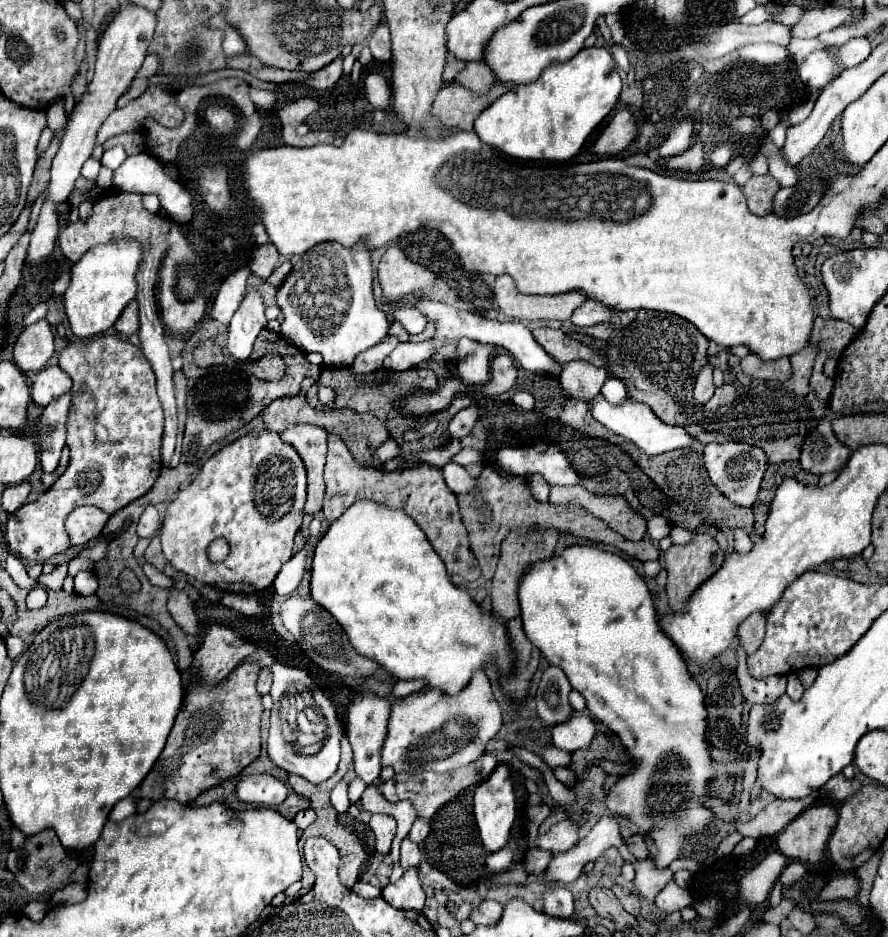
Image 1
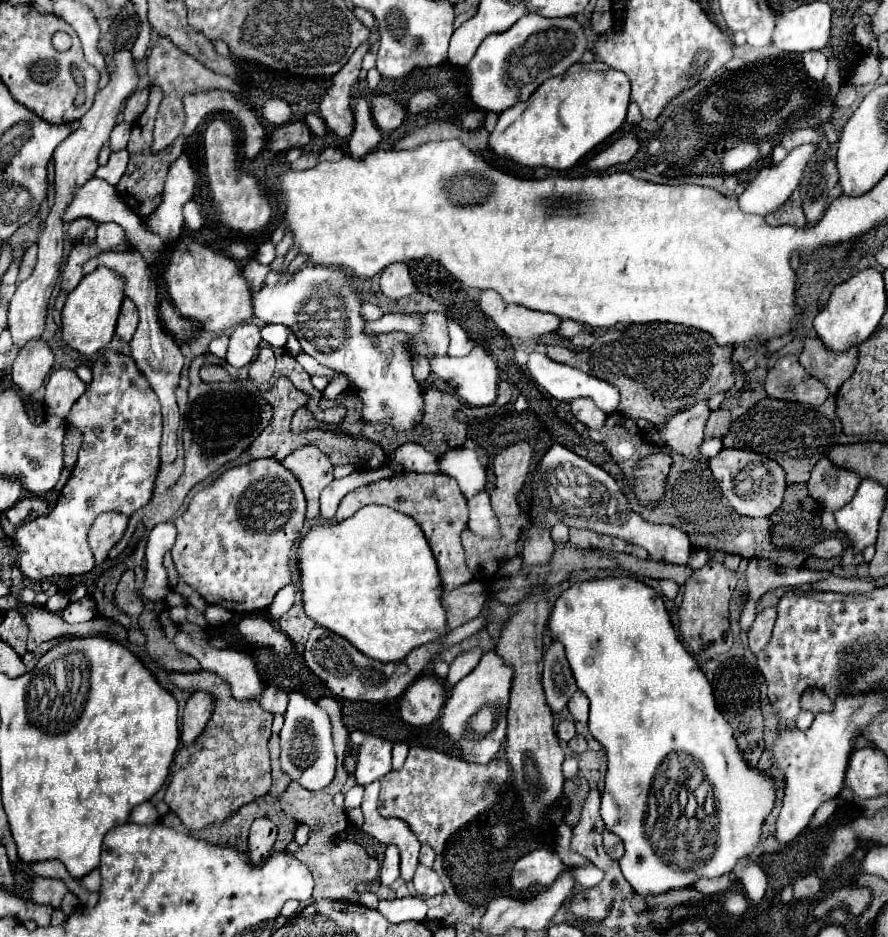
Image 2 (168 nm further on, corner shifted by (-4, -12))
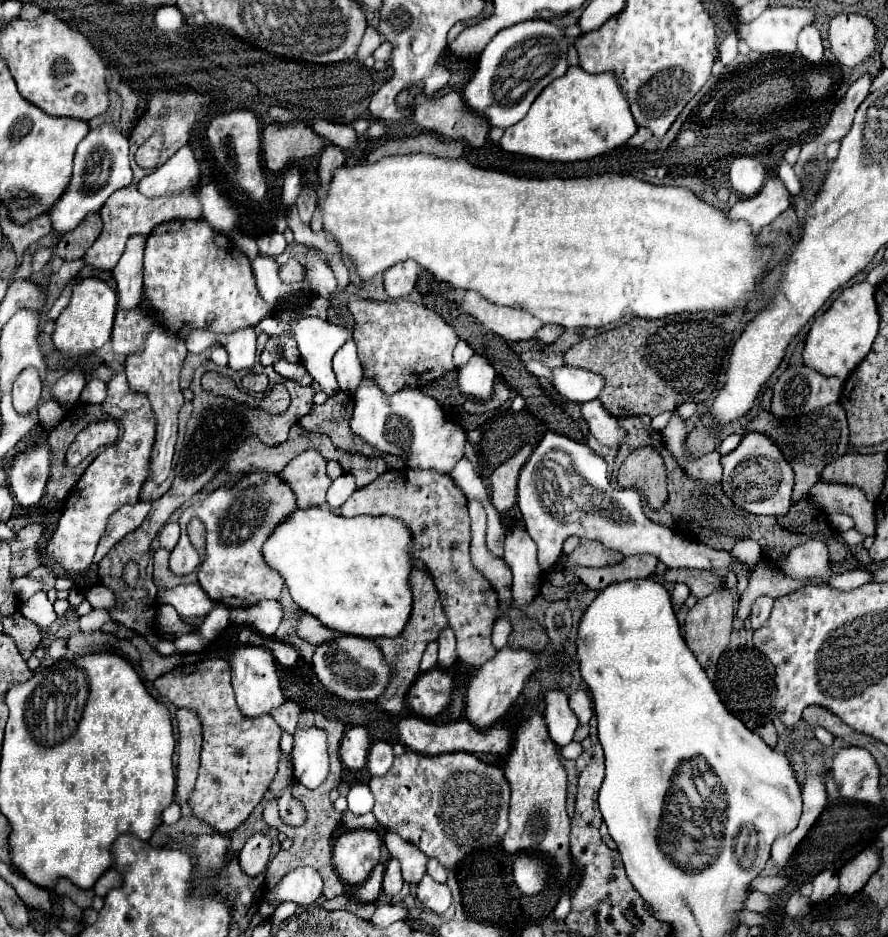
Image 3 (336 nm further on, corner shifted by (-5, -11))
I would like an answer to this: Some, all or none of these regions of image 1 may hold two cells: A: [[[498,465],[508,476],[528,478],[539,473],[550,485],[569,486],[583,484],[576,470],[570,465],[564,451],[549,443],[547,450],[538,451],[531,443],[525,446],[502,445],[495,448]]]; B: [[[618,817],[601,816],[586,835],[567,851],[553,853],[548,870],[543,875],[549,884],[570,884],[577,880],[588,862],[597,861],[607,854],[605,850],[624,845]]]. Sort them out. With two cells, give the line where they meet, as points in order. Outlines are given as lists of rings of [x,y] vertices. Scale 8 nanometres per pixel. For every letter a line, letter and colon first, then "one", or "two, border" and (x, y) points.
A: one
B: one

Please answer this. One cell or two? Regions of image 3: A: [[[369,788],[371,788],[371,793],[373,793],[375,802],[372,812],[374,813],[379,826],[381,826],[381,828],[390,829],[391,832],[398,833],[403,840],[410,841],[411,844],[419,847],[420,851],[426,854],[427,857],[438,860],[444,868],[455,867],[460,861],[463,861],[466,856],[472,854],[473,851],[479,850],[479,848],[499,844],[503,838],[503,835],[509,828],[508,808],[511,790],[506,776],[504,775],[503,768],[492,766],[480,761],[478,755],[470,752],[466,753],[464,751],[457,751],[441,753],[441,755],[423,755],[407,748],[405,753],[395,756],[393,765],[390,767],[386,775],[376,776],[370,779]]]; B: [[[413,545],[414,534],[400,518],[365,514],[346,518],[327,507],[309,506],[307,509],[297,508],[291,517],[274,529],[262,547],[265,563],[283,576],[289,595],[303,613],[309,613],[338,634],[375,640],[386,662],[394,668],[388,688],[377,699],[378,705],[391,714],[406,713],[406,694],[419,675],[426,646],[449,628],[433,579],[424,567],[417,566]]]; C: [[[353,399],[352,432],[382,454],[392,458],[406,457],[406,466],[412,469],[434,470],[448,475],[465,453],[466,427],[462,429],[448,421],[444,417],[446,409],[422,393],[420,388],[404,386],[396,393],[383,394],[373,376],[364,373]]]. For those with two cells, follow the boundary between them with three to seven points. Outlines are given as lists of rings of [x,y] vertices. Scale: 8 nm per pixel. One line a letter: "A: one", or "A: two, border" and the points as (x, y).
A: one
B: two, border (417, 566), (409, 574), (412, 608), (405, 626), (393, 638), (379, 637), (374, 639)
C: one

